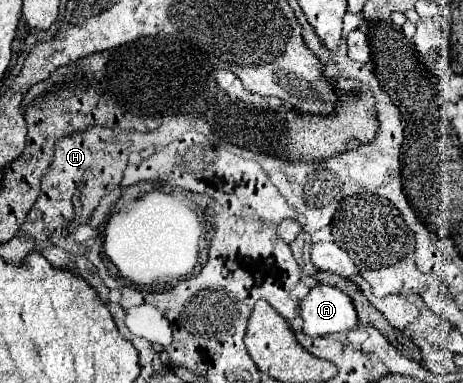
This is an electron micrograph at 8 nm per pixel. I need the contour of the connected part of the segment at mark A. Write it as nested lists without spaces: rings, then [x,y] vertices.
[[[317,284],[299,304],[299,314],[303,318],[303,334],[325,336],[335,332],[345,332],[357,326],[357,312],[351,298],[327,284]]]

